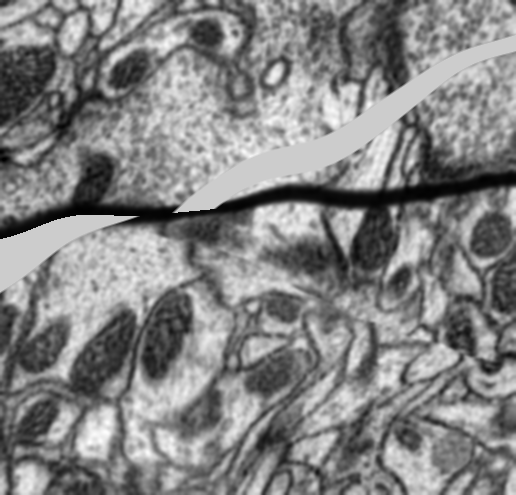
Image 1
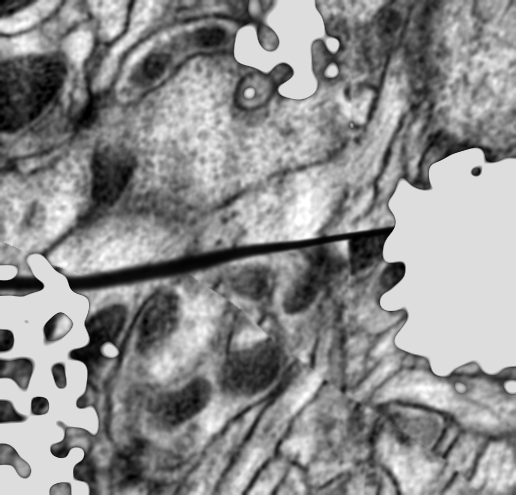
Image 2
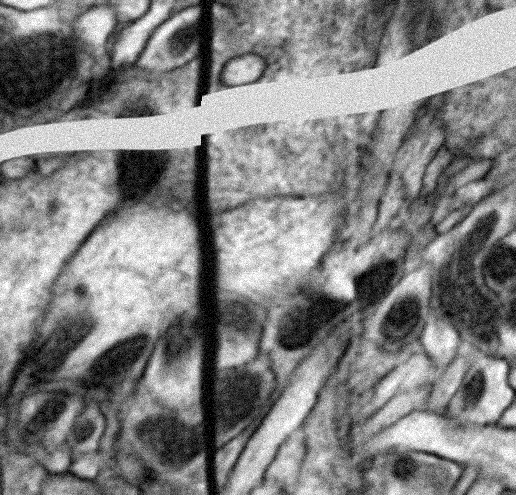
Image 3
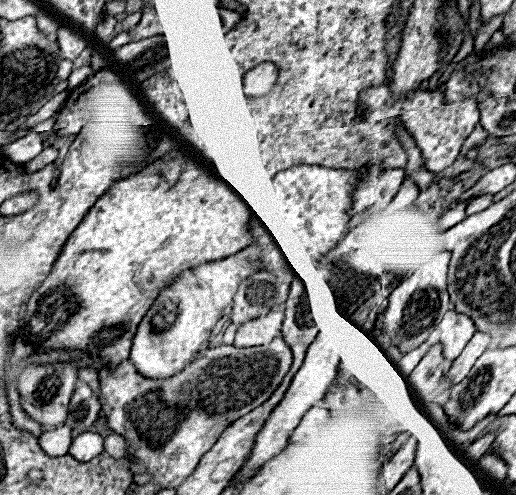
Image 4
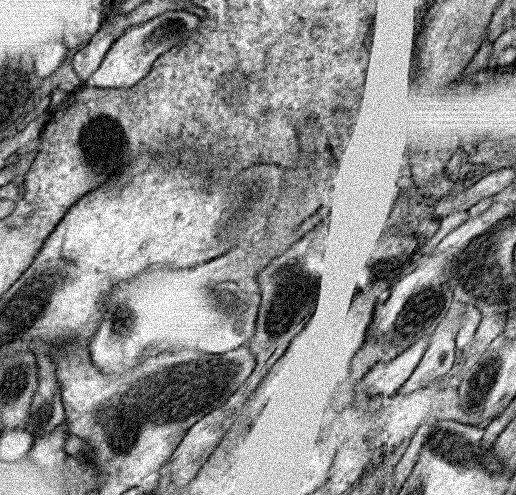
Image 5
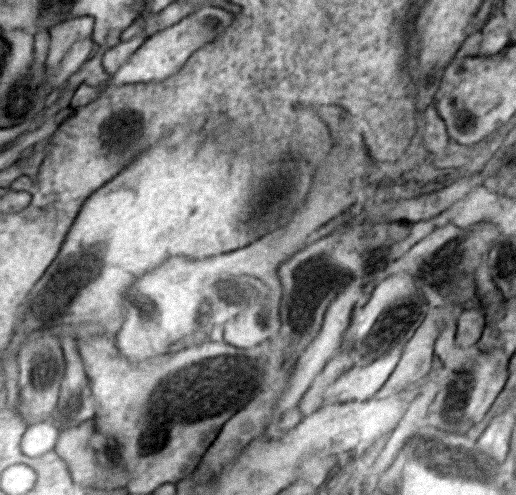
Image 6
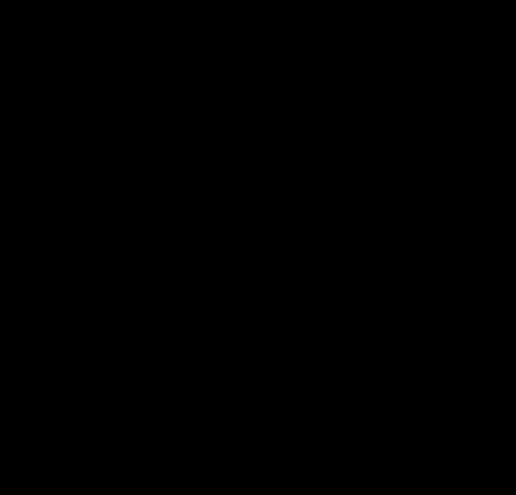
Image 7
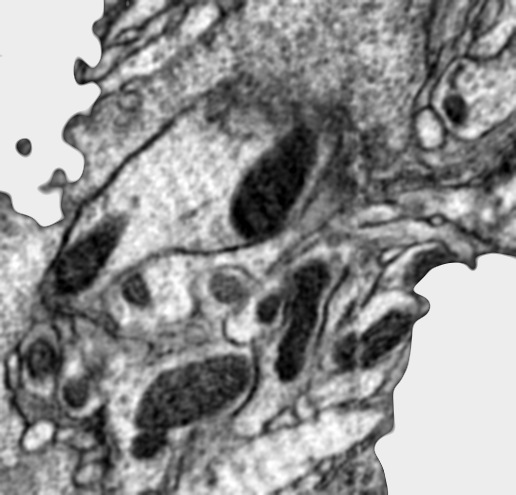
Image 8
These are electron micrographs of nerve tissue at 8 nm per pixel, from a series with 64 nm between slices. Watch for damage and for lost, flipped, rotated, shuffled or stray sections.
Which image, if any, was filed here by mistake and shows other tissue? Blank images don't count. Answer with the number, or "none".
none

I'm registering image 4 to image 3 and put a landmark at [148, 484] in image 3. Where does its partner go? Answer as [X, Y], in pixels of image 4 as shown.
[135, 463]

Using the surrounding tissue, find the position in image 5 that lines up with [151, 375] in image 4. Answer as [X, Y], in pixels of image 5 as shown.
[113, 380]

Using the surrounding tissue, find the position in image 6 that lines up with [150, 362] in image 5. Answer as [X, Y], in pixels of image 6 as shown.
[178, 358]

